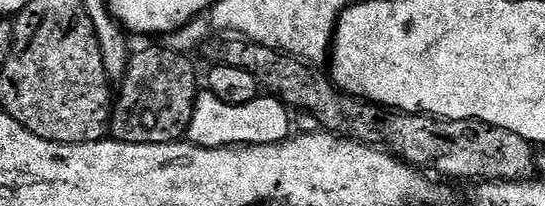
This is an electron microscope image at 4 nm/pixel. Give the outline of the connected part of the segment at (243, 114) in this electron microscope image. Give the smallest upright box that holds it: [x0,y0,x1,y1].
[187,90,290,148]

